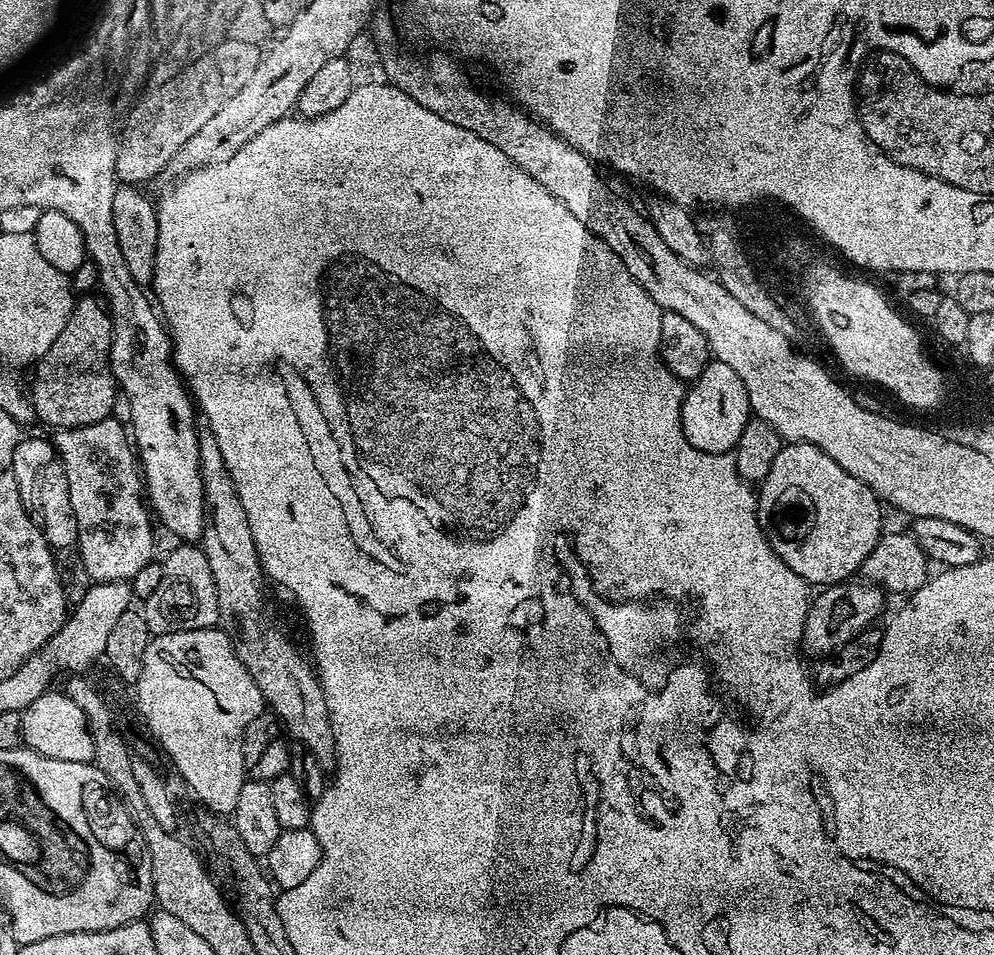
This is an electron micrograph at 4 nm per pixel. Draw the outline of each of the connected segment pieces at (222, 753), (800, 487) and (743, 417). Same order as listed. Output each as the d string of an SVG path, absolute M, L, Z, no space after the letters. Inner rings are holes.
M215 627L153 636L146 646L142 674L136 679L134 691L145 726L152 731L161 750L172 759L173 766L188 783L189 790L204 803L207 811L235 813L238 790L242 790L246 779L244 731L250 722L254 722L254 718L266 711L266 703L250 671L239 661L227 633Z
M785 443L778 458L774 458L770 474L760 481L756 501L756 513L772 549L810 586L842 584L851 581L855 577L852 575L863 569L870 550L874 550L885 527L880 508L882 501L868 484L858 482L854 474L846 474L830 454L813 444Z
M713 359L685 391L680 421L692 448L697 448L700 452L718 454L731 453L735 449L738 438L742 438L742 430L746 430L746 422L751 416L752 407L742 378L738 378L738 374L734 374L734 370L726 366L726 362Z

